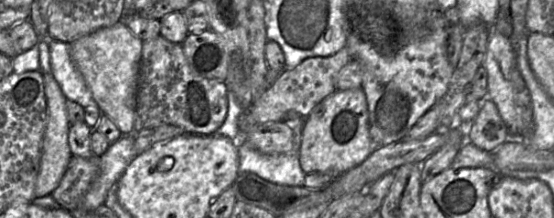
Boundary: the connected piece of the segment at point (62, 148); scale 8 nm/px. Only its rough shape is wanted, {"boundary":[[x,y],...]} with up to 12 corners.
{"boundary":[[43,74],[47,125],[36,197],[59,186],[73,156],[67,98]]}

